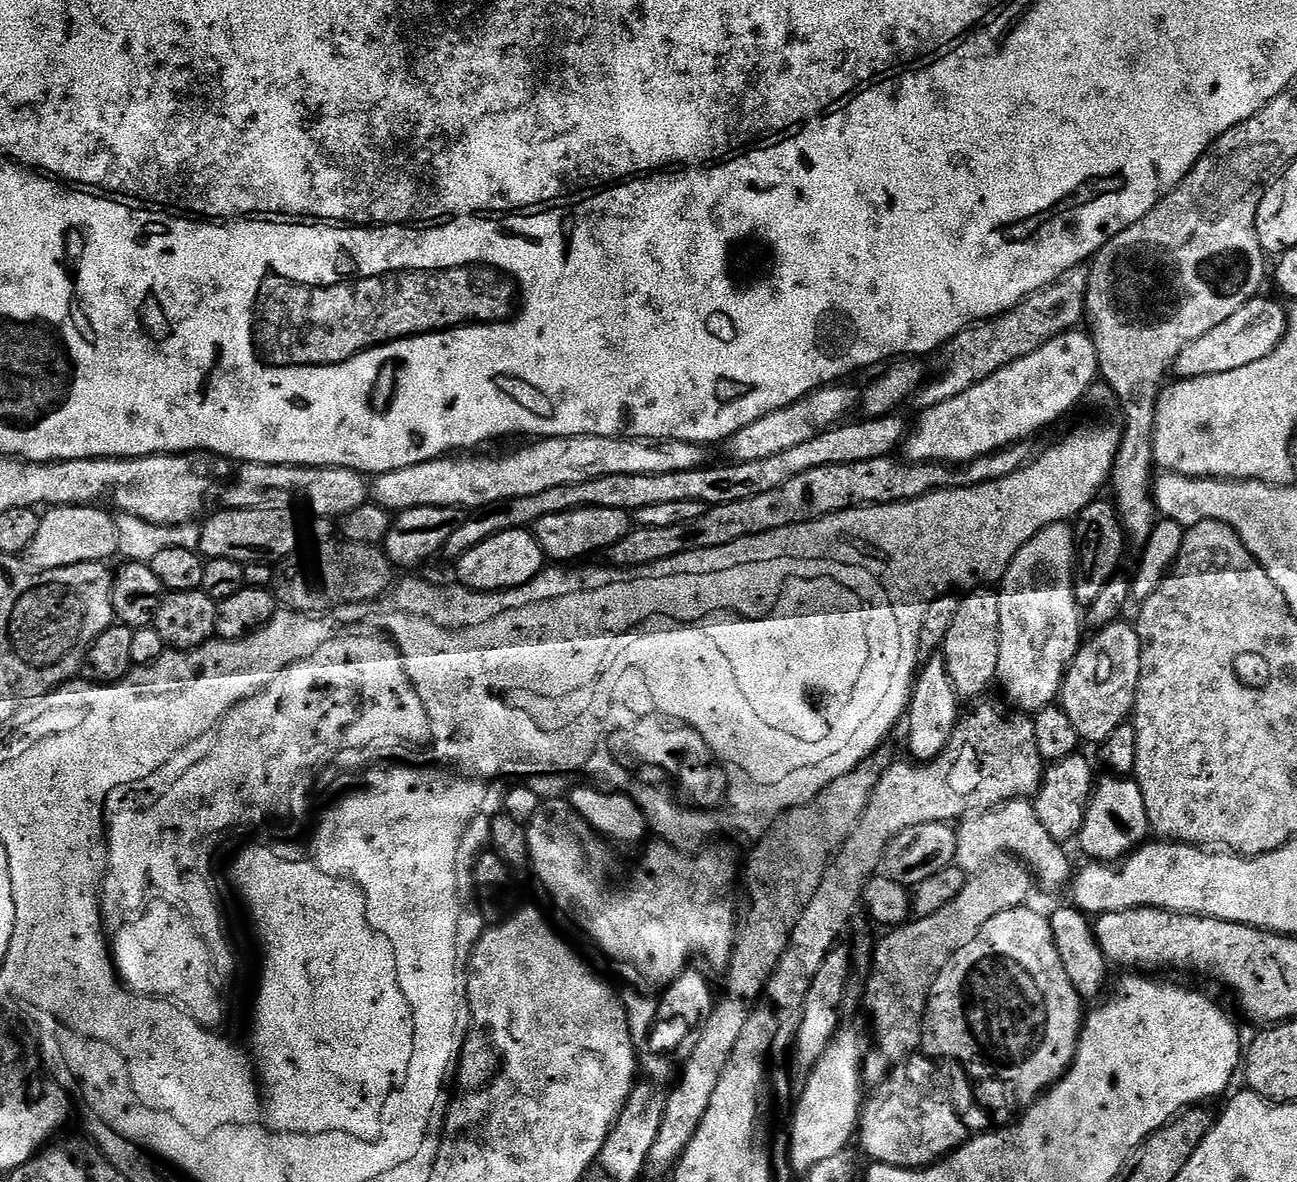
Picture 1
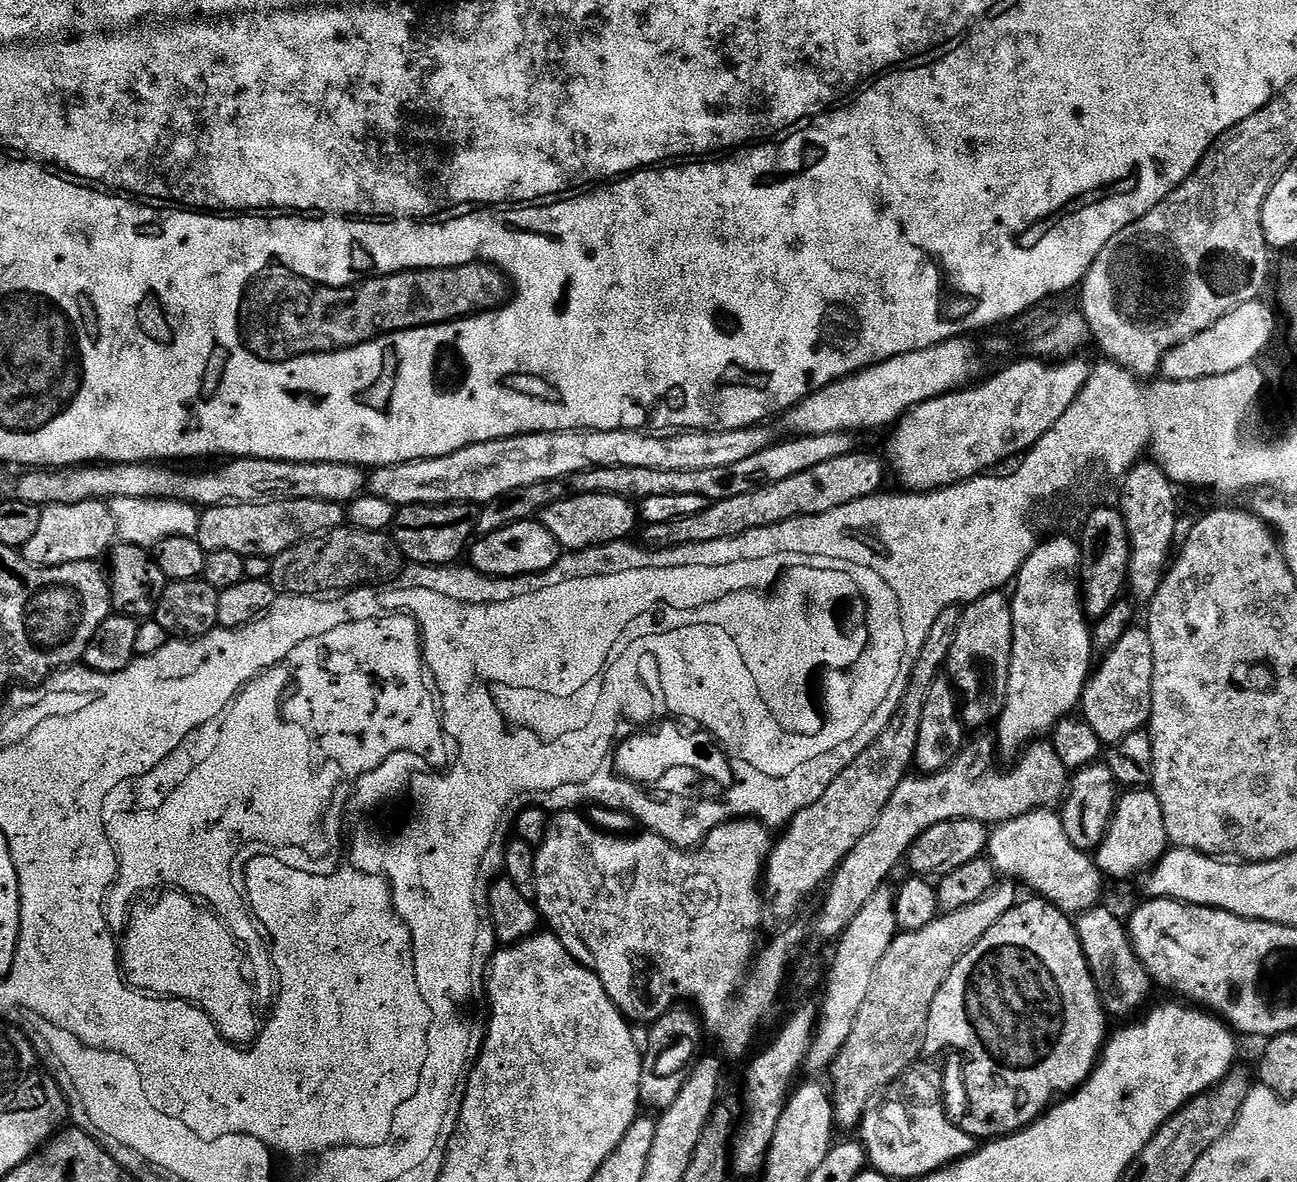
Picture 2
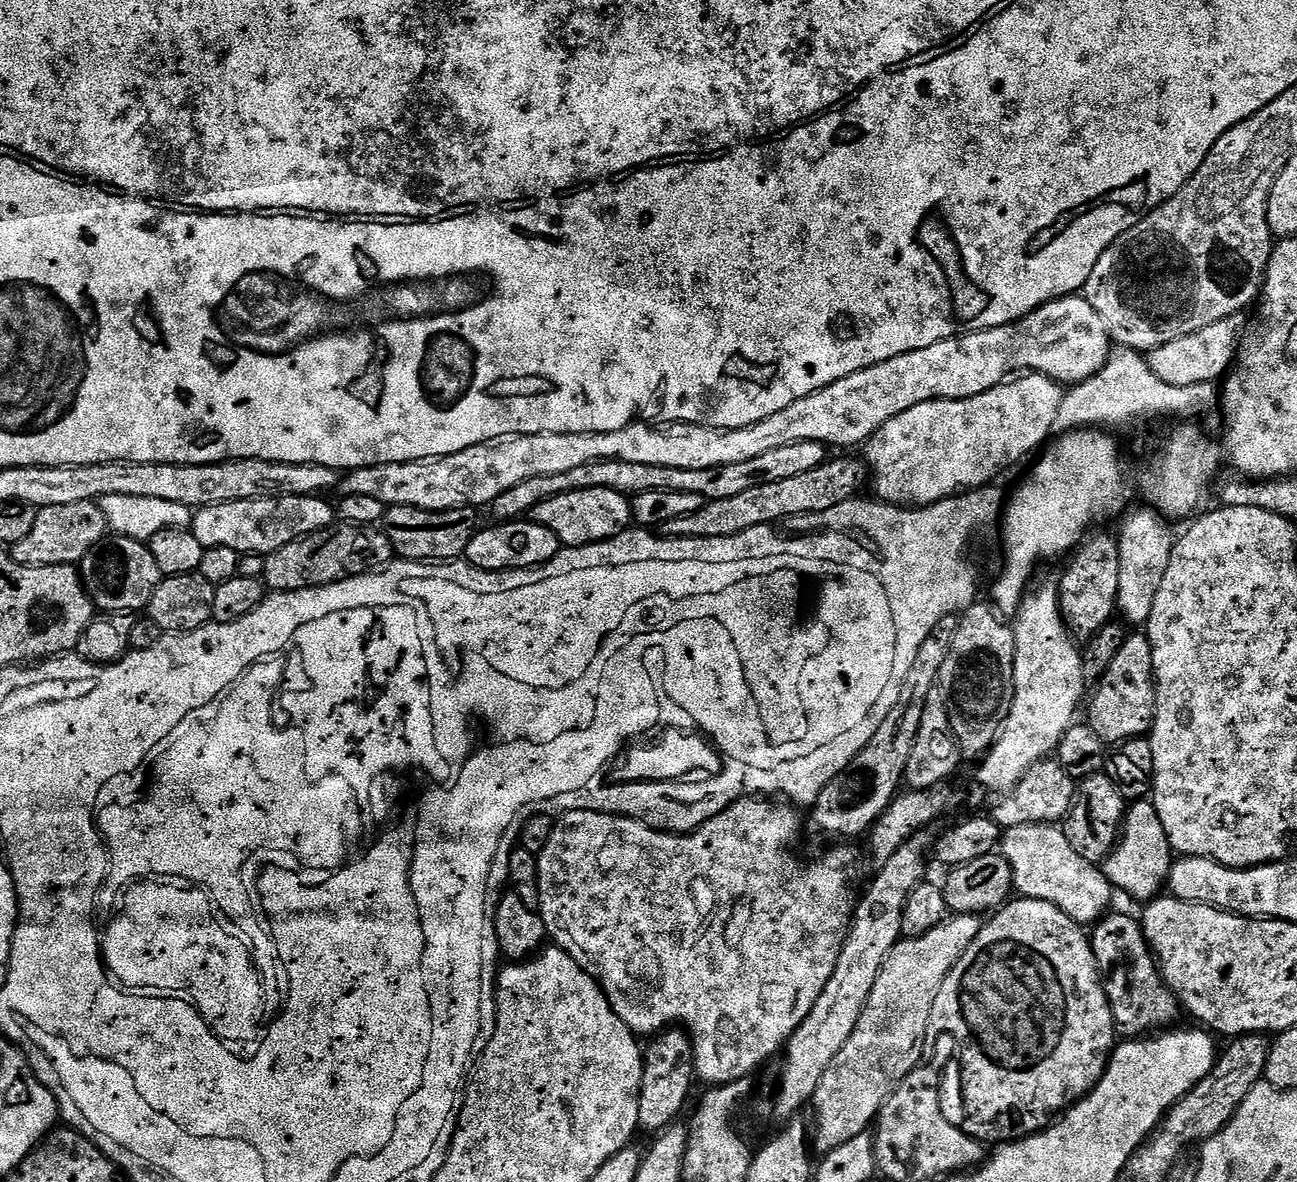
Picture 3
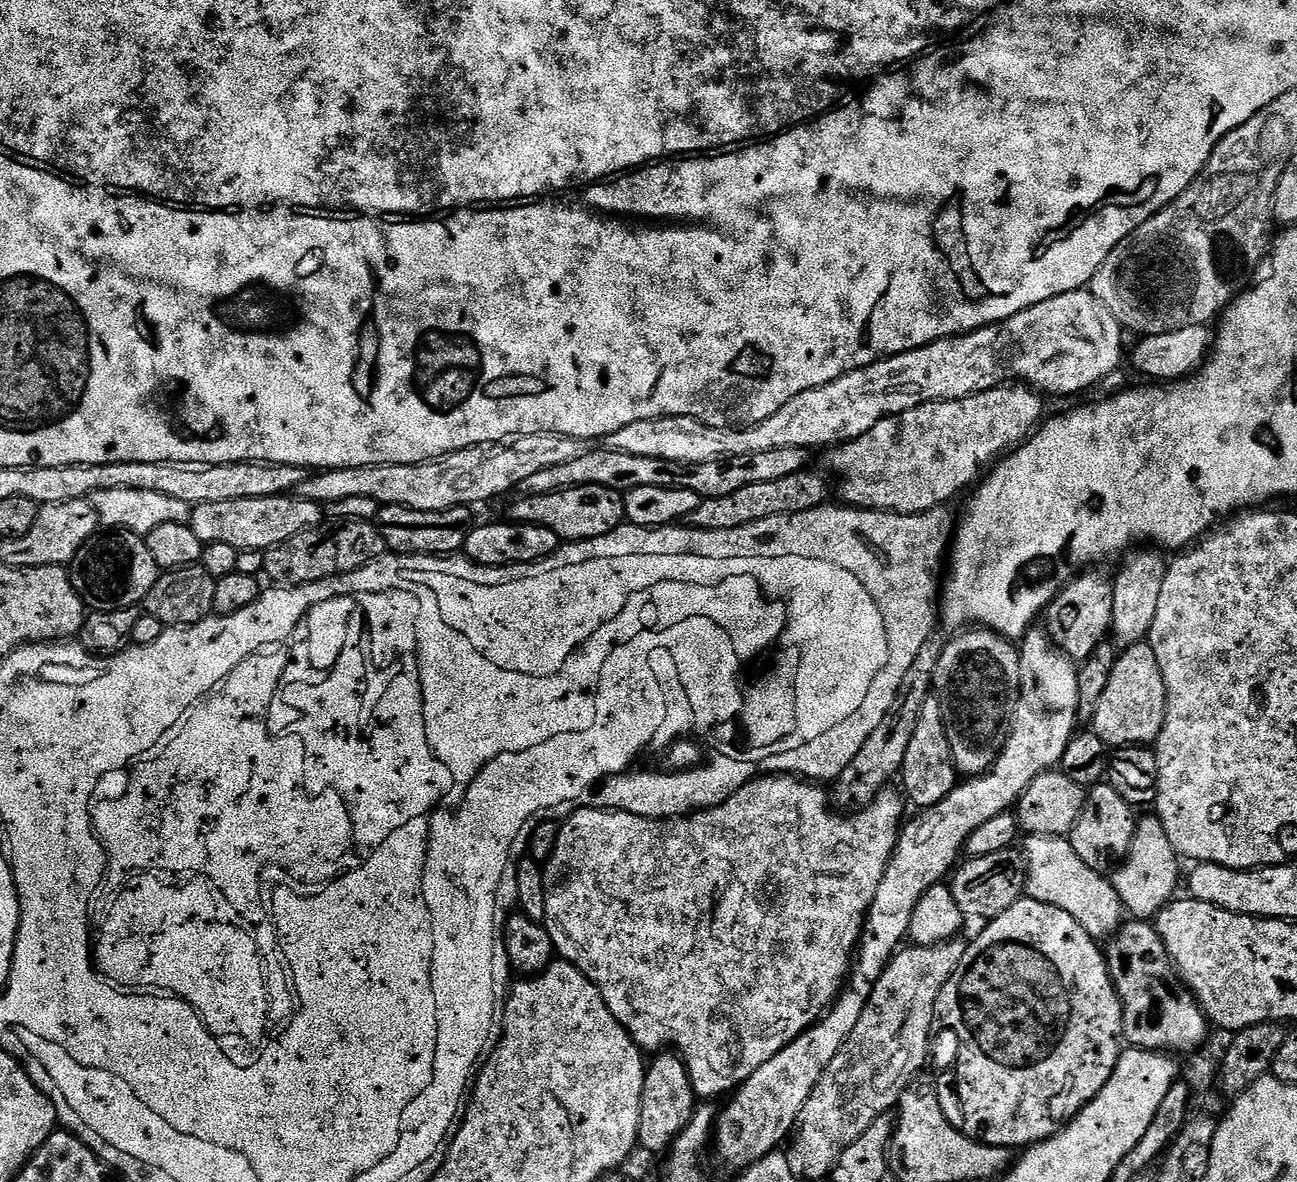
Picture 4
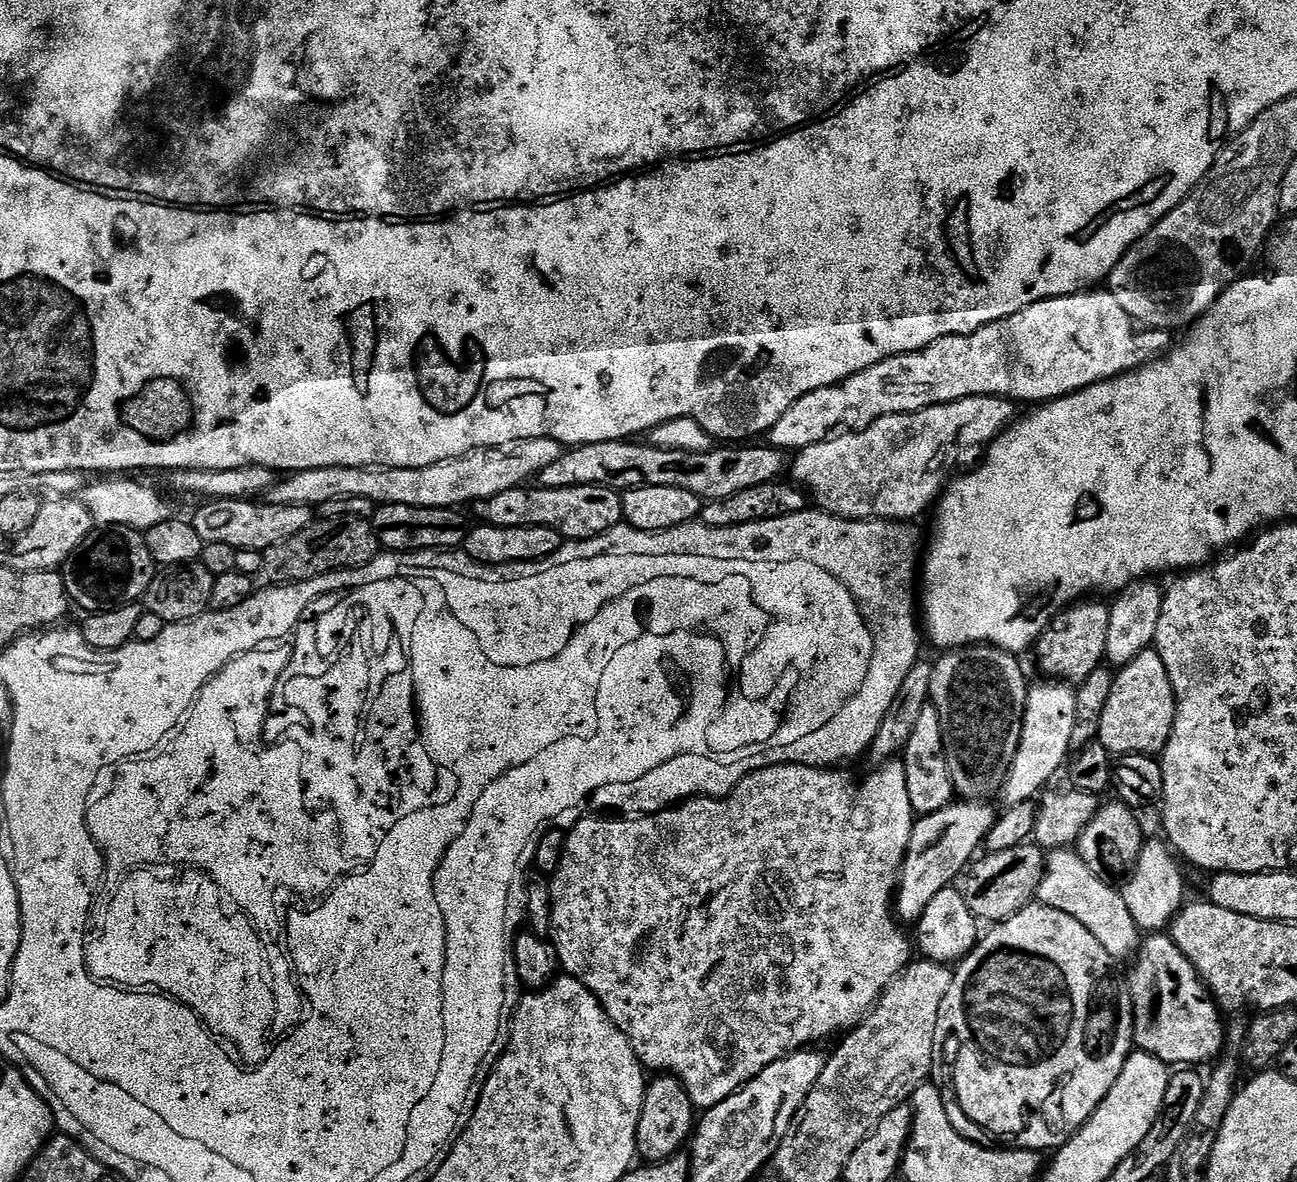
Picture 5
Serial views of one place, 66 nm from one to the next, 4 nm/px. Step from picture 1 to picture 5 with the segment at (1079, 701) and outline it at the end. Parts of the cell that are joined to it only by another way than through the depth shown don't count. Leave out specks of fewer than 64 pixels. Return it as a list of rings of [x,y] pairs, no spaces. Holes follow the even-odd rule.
[[[1155,647],[1139,652],[1130,663],[1116,672],[1114,690],[1106,701],[1106,710],[1102,713],[1102,726],[1098,742],[1106,746],[1113,757],[1142,754],[1156,756],[1163,753],[1166,742],[1174,730],[1176,717],[1176,695],[1166,674],[1166,666]]]

